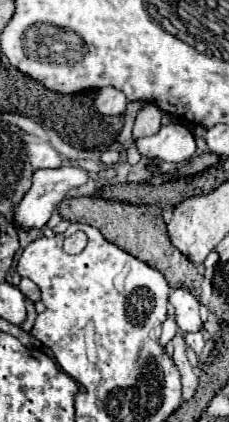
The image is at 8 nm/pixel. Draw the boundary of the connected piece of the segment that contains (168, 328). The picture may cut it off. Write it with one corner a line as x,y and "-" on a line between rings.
169,308
169,314
167,314
167,320
165,320
165,324
163,324
163,334
161,334
161,346
165,346
173,336
177,334
177,324
175,324
175,314
171,312
171,308

